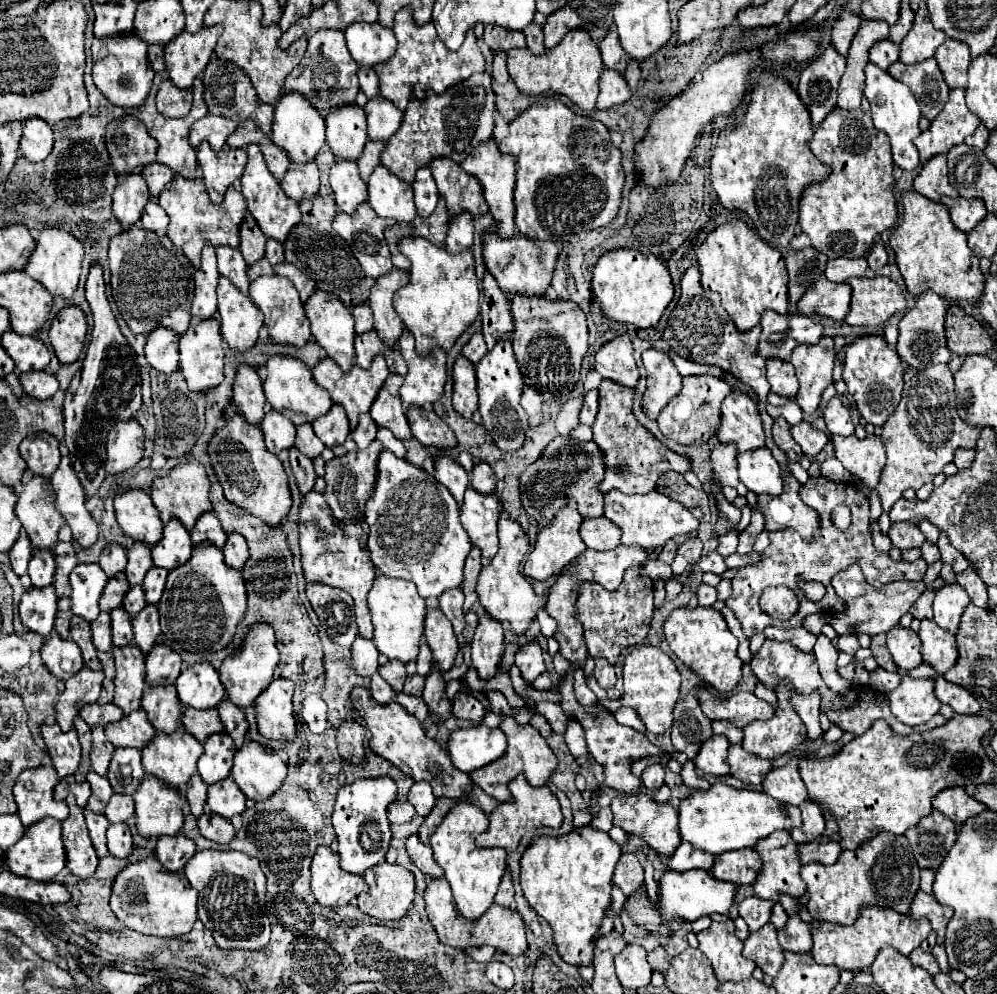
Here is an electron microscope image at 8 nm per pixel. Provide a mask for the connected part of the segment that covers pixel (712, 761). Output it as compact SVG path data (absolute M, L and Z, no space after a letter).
M714 735L708 741L702 743L696 759L694 759L694 767L698 767L702 773L710 773L710 775L728 775L730 767L728 767L728 739L724 739L722 735Z

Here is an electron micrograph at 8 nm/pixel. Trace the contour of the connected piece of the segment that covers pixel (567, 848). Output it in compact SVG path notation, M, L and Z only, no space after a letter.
M592 825L576 827L562 837L536 837L522 855L520 883L524 897L552 925L560 955L572 965L592 963L592 937L602 923L604 909L610 905L612 873L620 855L622 847L608 833Z

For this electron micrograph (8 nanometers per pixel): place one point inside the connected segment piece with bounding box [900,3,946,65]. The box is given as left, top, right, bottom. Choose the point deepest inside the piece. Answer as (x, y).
(922, 40)

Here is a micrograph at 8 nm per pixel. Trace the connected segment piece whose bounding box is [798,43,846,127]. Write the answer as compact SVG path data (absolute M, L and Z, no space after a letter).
M830 43L800 75L798 95L810 111L812 125L818 127L836 107L838 81L846 69L846 57Z

